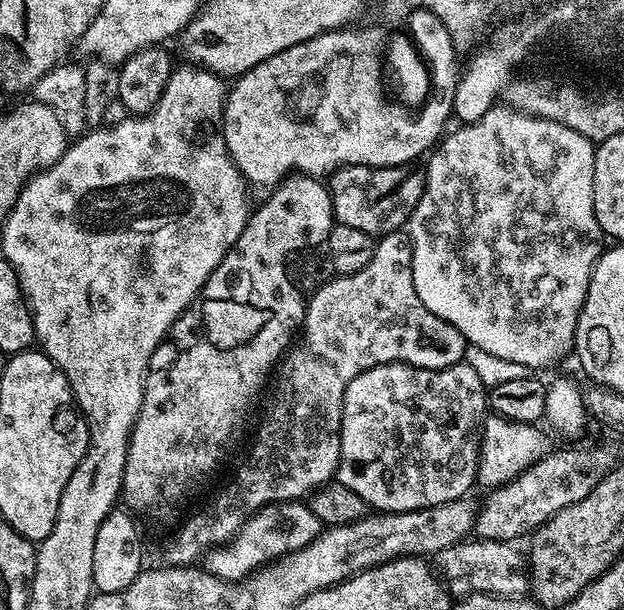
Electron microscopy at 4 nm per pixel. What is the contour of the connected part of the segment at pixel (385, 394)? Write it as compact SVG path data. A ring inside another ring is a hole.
M465 363L450 365L444 369L418 369L412 365L378 365L367 369L357 379L347 385L343 400L343 418L341 419L341 455L337 470L337 481L356 492L372 510L384 513L408 513L441 503L456 501L459 497L468 496L477 481L479 471L479 442L483 435L483 422L488 416L487 389L481 383L481 375Z

